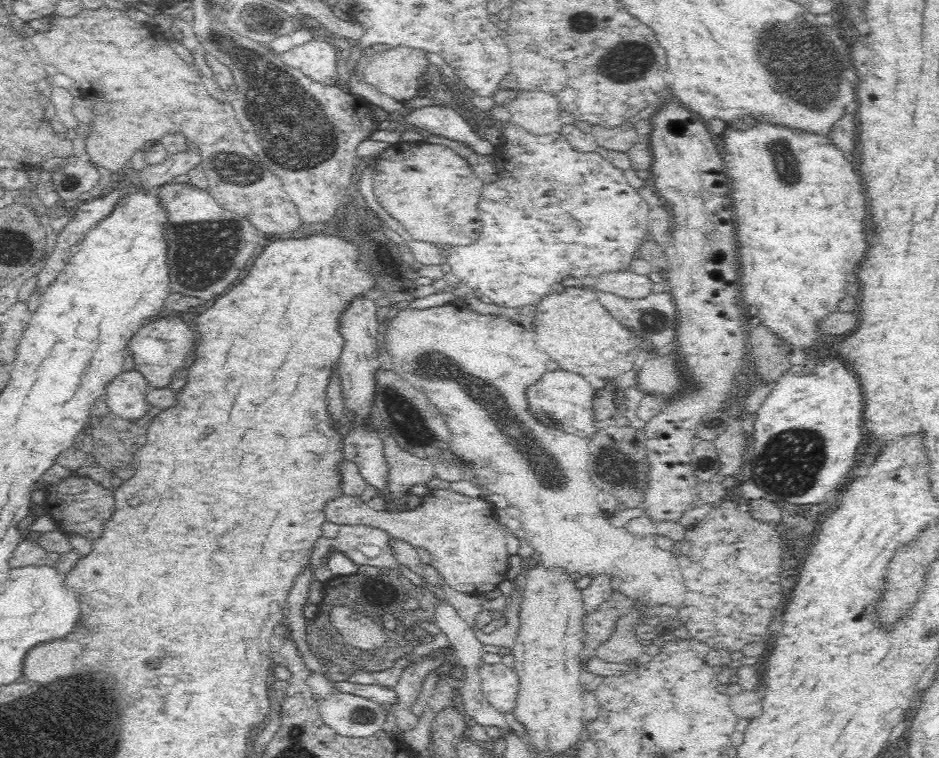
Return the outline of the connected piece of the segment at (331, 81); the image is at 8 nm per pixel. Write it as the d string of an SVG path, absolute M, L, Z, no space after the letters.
M312 39L282 55L276 55L284 64L299 70L303 76L316 82L336 86L339 80L337 63L339 55L332 43Z

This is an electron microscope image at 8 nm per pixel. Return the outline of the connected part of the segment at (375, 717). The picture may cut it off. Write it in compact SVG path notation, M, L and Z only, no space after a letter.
M335 689L317 704L321 719L336 733L347 737L378 734L386 722L384 708L364 696Z

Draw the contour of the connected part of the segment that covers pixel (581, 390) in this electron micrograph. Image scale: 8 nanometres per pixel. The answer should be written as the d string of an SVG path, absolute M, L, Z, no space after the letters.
M554 370L554 372L542 374L542 378L534 386L528 388L528 402L530 402L530 410L544 424L564 426L566 432L591 439L601 425L601 421L596 420L596 394L598 394L598 390L592 389L588 380L583 376L564 372L564 370Z

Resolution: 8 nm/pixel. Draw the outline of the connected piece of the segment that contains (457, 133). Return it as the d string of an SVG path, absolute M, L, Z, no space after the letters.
M451 106L422 107L420 110L414 110L408 114L408 123L432 135L460 142L476 154L488 154L492 150L492 144L477 132L477 124L470 124Z

